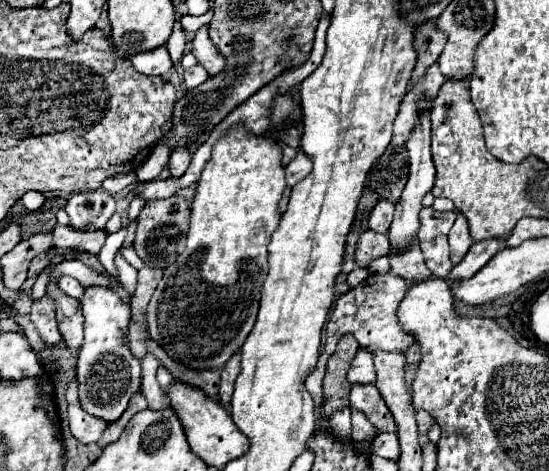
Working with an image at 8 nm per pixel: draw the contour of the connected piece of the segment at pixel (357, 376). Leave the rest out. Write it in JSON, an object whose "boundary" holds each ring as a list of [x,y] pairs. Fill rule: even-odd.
{"boundary":[[[359,349],[351,369],[347,373],[349,383],[373,383],[375,381],[375,365],[373,365],[373,355],[367,349]]]}

